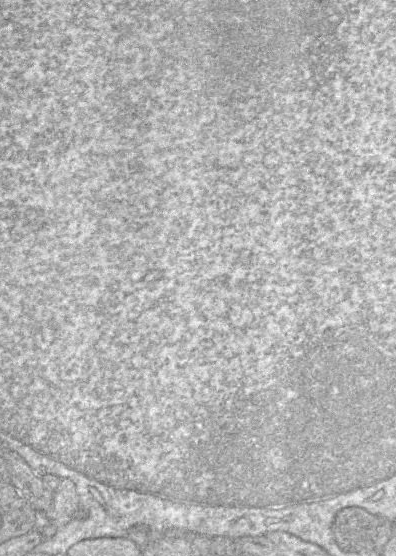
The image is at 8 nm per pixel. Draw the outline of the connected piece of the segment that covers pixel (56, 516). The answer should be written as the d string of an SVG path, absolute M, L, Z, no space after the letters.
M61 479L50 507L44 512L45 518L57 528L69 523L79 510L79 496L76 485L71 479Z

